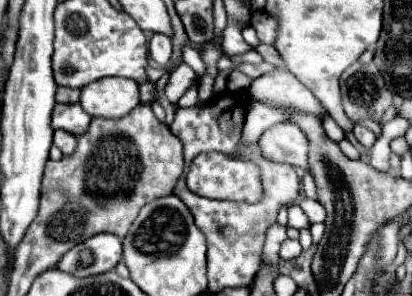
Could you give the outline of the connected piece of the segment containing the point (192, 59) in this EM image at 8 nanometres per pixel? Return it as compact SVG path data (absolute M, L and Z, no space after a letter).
M185 47L185 49L183 49L183 61L195 71L197 79L201 79L201 77L207 73L207 65L205 65L205 61L201 59L201 55L199 55L193 47Z

